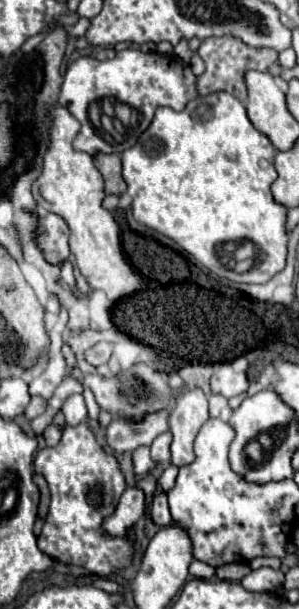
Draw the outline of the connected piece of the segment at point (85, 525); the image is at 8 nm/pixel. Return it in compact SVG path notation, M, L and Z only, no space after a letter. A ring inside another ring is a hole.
M87 423L77 427L65 427L57 447L45 447L37 451L33 461L35 473L43 475L49 491L51 505L43 531L37 539L39 549L55 561L79 565L93 575L107 577L131 563L133 533L127 537L105 537L101 523L115 511L115 487L121 485L121 471L113 453L105 451L93 437ZM91 537L95 543L91 543Z

